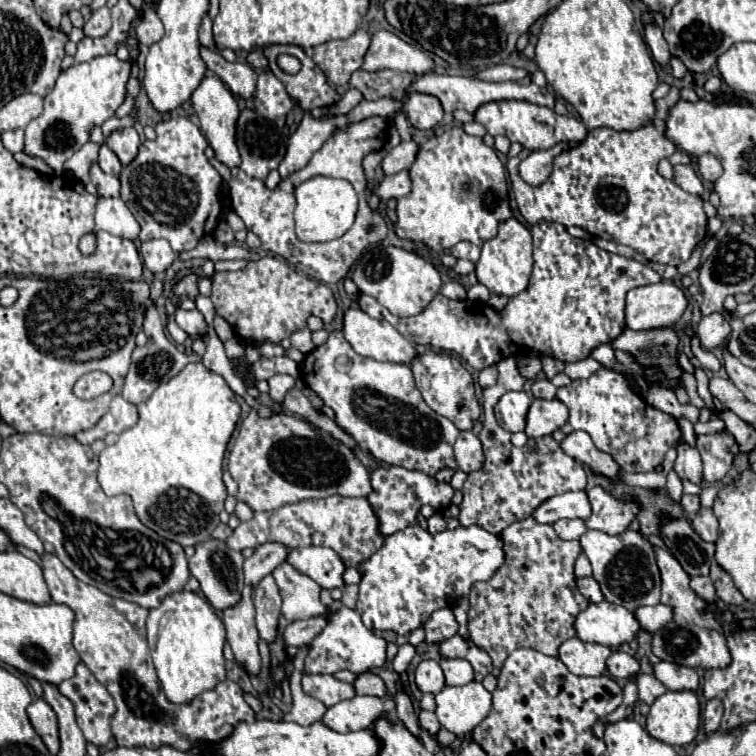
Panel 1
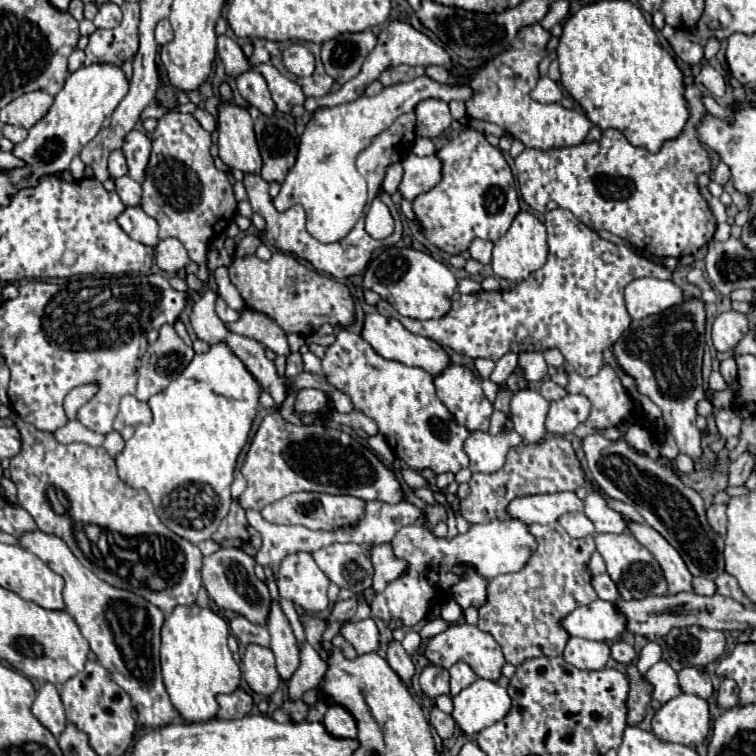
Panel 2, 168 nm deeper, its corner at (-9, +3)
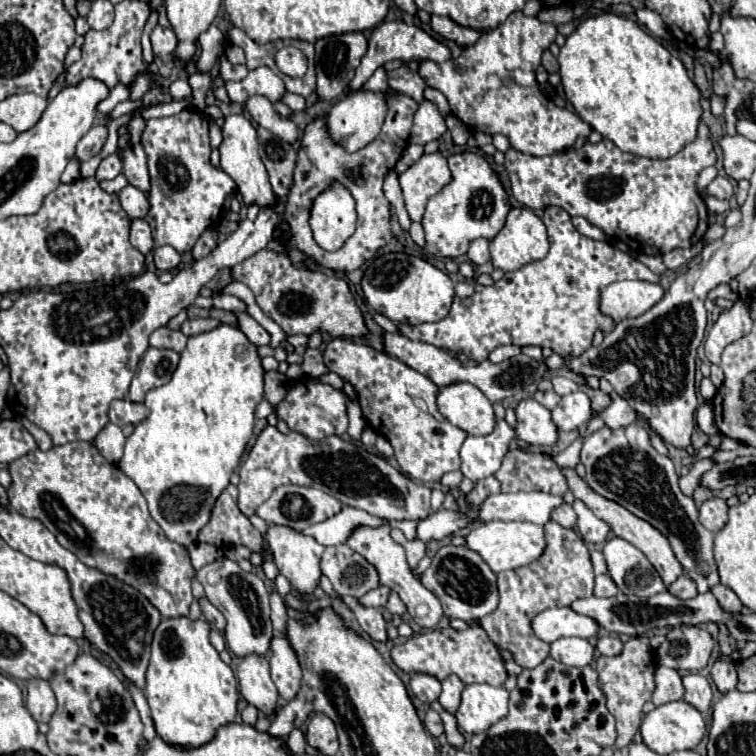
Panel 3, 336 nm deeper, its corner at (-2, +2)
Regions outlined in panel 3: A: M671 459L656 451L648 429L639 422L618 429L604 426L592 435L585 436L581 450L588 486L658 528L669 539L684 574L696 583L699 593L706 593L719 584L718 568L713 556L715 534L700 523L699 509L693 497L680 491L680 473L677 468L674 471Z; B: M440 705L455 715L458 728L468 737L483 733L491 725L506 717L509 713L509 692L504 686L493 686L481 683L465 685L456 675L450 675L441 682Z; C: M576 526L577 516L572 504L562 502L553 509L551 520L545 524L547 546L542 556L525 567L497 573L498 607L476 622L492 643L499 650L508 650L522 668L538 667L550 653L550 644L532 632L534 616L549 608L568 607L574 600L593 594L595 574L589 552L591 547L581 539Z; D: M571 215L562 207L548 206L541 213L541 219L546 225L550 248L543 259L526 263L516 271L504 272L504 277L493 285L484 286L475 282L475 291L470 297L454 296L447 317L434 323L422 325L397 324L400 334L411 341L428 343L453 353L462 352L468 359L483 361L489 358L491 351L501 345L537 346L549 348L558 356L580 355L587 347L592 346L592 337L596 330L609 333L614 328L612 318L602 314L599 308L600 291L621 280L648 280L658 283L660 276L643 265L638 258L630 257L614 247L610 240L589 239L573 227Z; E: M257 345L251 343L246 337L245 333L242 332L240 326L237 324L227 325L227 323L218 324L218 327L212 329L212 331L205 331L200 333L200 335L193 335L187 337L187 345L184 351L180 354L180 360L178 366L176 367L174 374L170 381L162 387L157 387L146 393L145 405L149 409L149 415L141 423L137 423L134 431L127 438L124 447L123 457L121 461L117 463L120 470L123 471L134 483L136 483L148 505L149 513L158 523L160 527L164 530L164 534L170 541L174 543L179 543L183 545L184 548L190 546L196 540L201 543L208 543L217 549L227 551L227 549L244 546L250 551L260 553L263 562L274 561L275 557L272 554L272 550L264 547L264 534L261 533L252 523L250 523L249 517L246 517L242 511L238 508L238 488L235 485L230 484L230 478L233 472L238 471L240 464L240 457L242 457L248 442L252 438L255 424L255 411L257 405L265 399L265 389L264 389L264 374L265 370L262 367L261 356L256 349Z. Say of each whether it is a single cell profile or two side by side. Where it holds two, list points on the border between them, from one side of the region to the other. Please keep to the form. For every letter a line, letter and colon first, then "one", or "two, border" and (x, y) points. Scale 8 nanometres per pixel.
A: one
B: two, border (465, 685), (460, 693), (460, 701), (455, 714)
C: two, border (550, 520), (557, 522), (561, 526), (575, 529)
D: one
E: two, border (229, 484), (215, 499), (209, 519), (197, 533), (197, 539)

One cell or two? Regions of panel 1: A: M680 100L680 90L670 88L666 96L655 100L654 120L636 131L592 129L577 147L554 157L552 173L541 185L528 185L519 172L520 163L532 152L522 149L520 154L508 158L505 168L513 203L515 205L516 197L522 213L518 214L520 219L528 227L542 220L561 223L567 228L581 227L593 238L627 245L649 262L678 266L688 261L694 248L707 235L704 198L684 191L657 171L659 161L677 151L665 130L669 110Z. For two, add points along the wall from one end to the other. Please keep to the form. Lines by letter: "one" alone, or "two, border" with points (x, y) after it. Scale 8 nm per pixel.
A: one

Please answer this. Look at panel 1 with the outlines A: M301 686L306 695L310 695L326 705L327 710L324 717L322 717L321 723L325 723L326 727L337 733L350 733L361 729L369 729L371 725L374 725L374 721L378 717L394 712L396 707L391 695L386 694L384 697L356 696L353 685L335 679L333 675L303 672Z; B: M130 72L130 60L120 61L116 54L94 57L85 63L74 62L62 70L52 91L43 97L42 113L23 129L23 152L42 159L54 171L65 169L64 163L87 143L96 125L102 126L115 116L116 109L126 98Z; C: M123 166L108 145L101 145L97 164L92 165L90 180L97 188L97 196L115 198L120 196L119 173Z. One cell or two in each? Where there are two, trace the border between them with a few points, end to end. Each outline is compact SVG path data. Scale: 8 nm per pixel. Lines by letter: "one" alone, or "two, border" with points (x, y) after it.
A: two, border (355, 696), (340, 700), (326, 707)
B: one
C: two, border (96, 164), (105, 172), (118, 176)

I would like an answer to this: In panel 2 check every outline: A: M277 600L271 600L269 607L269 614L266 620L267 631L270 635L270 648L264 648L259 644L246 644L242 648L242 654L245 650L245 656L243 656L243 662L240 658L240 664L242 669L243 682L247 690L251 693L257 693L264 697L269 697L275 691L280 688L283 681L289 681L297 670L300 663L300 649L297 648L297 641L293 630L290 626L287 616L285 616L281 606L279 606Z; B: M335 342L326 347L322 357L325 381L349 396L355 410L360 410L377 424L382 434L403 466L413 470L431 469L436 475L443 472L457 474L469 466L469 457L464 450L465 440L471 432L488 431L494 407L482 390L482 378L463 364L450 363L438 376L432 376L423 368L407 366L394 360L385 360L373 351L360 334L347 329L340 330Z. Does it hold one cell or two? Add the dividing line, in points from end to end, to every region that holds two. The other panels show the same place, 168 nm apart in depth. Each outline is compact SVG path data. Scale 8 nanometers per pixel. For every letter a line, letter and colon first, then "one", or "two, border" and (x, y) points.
A: two, border (270, 648), (274, 656), (275, 668), (282, 681)
B: two, border (434, 377), (432, 381), (438, 399), (469, 433)

